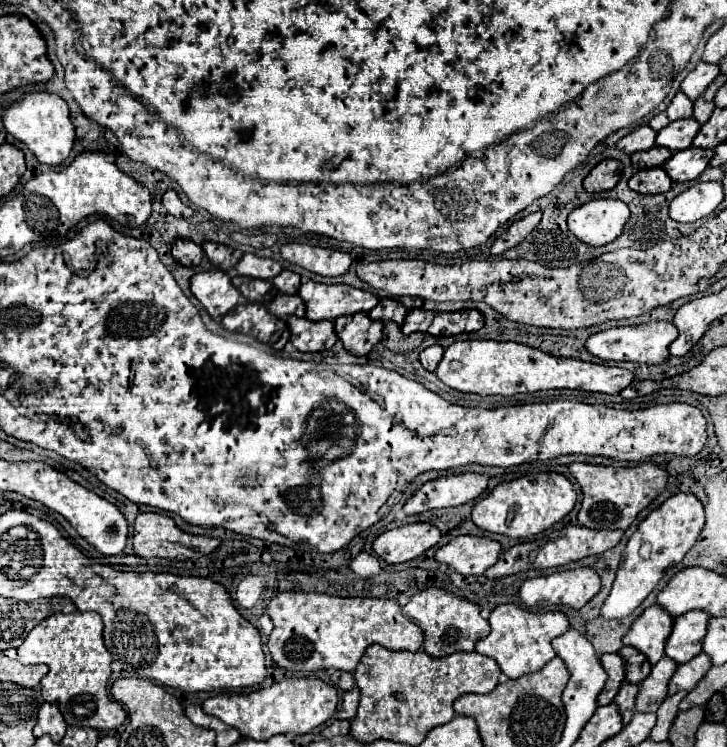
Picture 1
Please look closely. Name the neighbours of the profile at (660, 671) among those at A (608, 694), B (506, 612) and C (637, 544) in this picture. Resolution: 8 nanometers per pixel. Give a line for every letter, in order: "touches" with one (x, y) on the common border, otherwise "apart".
A: apart
B: apart
C: apart

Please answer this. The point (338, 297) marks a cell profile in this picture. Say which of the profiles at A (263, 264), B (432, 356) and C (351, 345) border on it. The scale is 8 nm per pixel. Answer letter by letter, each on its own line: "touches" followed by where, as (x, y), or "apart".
A: apart
B: apart
C: touches (349, 314)

